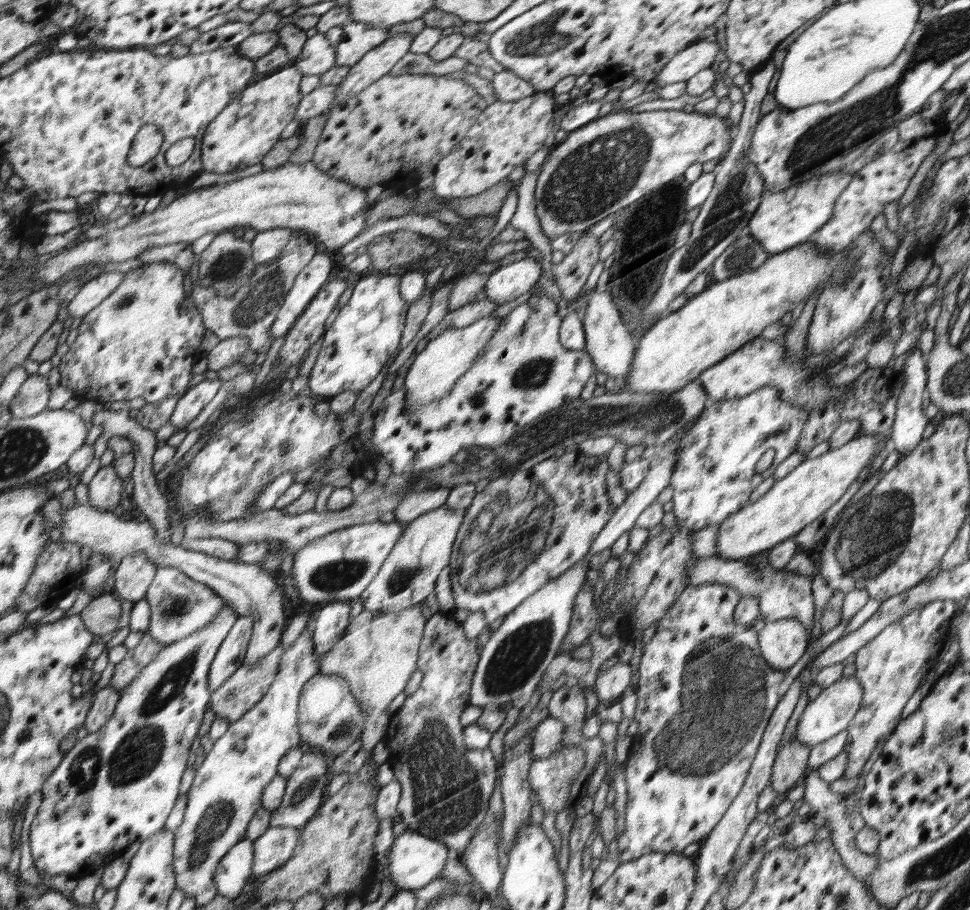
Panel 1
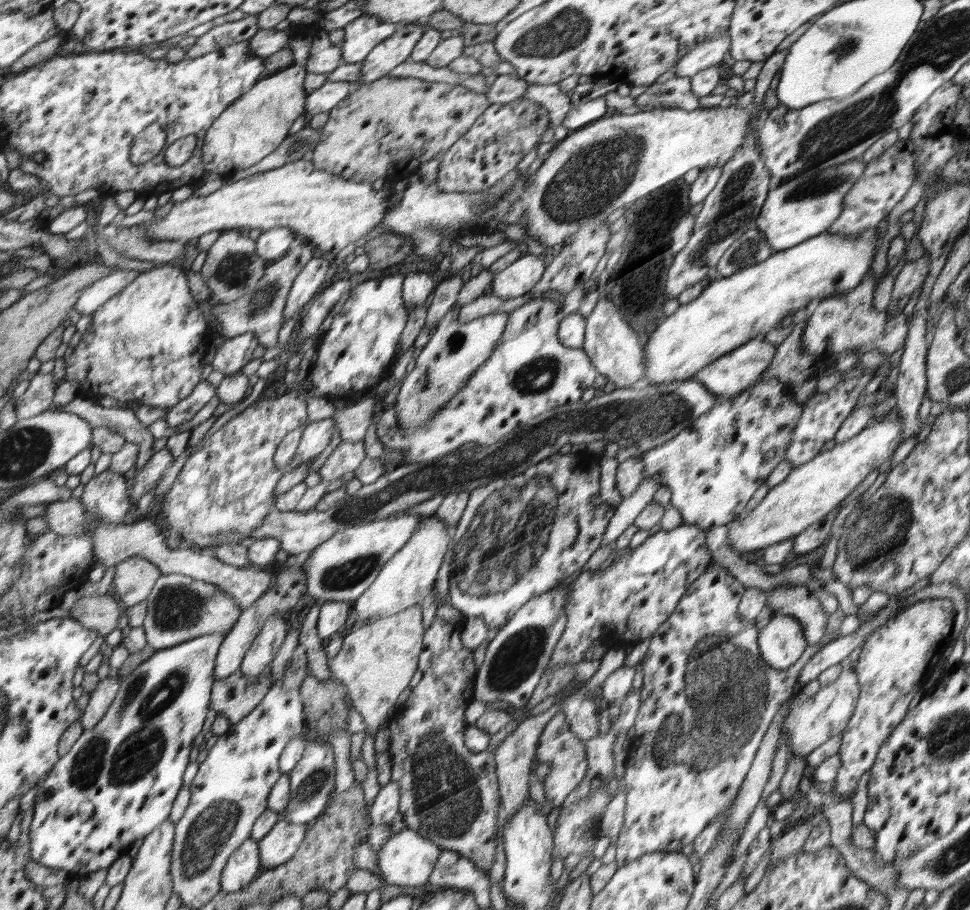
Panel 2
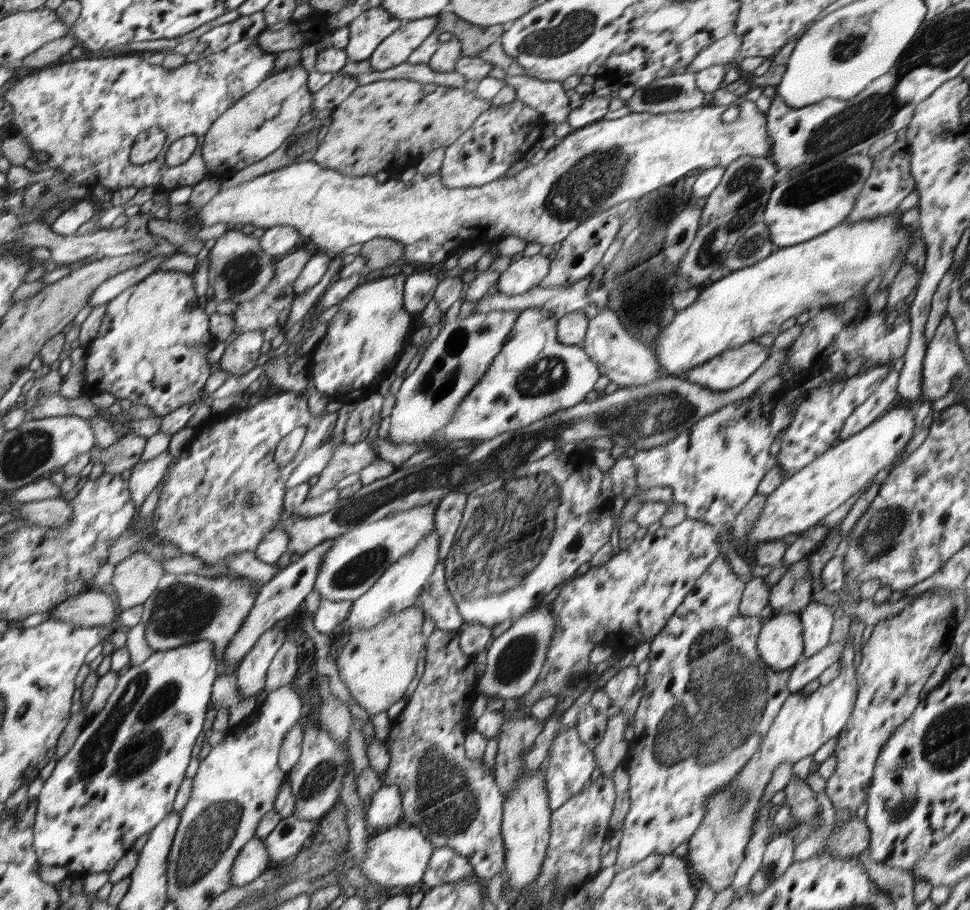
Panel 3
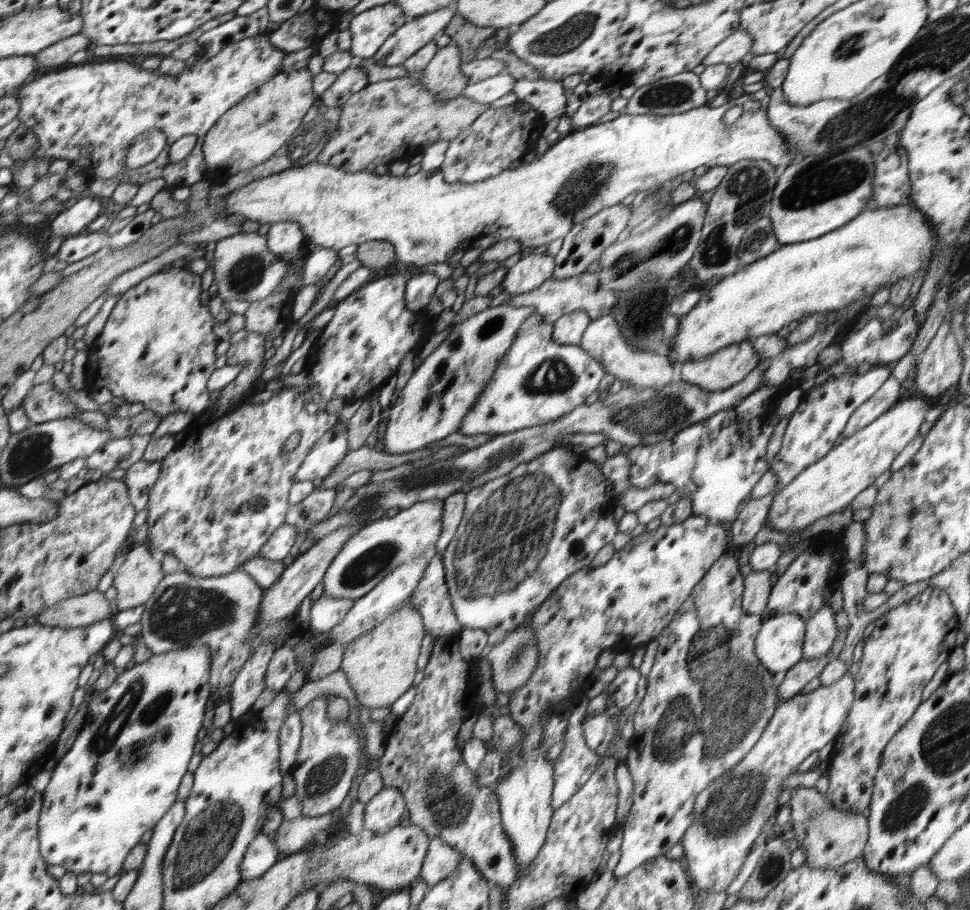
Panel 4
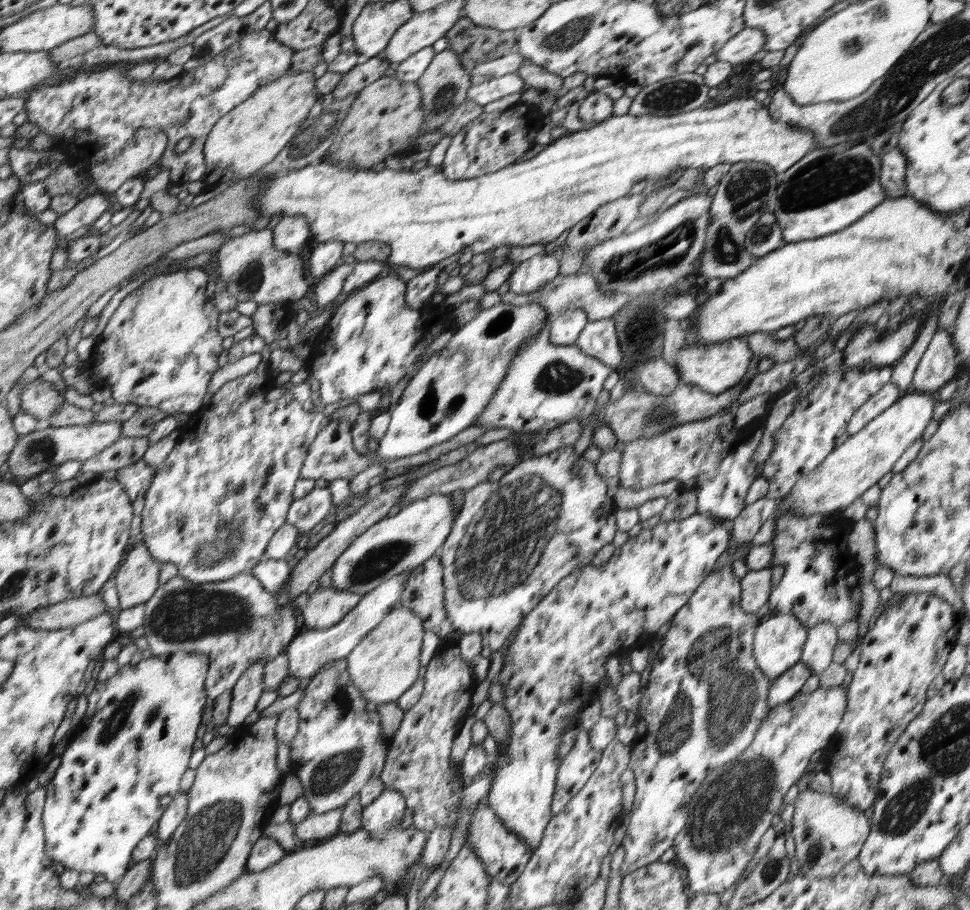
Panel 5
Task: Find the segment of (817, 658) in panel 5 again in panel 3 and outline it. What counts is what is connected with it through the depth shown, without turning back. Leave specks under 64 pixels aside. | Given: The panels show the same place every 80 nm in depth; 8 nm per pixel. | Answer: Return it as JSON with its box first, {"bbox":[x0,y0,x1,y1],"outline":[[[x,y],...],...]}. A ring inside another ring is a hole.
{"bbox":[798,601,834,658],"outline":[[[810,601],[798,612],[804,629],[803,655],[808,658],[830,644],[834,628],[833,609],[828,605]]]}

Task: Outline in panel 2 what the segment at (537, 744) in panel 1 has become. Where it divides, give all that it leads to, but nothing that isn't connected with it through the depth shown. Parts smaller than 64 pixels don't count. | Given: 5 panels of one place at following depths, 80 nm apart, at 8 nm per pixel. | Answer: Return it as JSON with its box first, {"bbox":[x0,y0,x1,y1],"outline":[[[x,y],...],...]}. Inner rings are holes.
{"bbox":[535,712,588,809],"outline":[[[561,712],[556,713],[545,726],[541,740],[536,747],[535,758],[540,763],[548,762],[553,765],[549,771],[549,776],[543,782],[548,809],[562,806],[565,798],[584,780],[584,776],[588,772],[585,746],[577,735],[567,728],[568,724],[569,721]]]}

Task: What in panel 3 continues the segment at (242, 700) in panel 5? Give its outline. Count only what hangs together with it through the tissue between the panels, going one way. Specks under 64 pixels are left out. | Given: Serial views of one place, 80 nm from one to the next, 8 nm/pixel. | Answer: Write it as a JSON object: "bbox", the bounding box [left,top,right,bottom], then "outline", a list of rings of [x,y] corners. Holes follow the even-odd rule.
{"bbox":[236,624,286,697],"outline":[[[276,624],[241,660],[236,673],[237,687],[243,697],[256,696],[265,688],[268,667],[286,636],[282,624]]]}

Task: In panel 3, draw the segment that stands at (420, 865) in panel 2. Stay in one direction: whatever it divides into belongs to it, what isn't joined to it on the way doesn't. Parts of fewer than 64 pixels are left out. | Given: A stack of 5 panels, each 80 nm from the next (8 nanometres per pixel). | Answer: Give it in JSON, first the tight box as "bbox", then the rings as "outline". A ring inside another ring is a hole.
{"bbox":[358,826,434,891],"outline":[[[396,826],[387,830],[378,830],[375,837],[372,837],[370,841],[367,841],[367,853],[365,859],[358,865],[360,865],[362,874],[364,874],[368,880],[376,882],[378,886],[384,888],[404,886],[412,891],[420,885],[434,849],[434,844],[428,837],[424,836],[424,833],[422,833],[419,828],[416,828],[415,826]]]}

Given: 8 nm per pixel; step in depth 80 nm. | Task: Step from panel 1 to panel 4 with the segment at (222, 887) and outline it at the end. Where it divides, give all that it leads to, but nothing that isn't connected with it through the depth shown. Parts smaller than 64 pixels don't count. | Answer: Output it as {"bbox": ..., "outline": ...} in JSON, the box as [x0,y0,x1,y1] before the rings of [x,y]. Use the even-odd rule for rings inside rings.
{"bbox":[241,833,280,880],"outline":[[[258,833],[241,862],[241,880],[262,876],[280,858],[271,835]]]}

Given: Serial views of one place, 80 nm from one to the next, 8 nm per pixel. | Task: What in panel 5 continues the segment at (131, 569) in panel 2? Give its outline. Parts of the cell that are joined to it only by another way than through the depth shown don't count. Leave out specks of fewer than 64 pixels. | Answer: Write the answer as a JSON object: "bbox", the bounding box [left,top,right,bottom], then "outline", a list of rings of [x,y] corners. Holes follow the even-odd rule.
{"bbox":[115,545,160,610],"outline":[[[144,545],[132,547],[115,576],[120,610],[148,603],[158,588],[158,574],[160,562],[150,556],[149,549]]]}

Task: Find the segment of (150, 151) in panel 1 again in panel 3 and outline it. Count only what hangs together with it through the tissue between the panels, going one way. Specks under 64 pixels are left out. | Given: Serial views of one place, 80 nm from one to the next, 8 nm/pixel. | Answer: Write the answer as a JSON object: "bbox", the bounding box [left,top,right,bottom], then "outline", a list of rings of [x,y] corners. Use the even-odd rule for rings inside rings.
{"bbox":[130,126,167,166],"outline":[[[158,126],[139,133],[132,143],[130,164],[140,166],[156,159],[164,151],[166,139],[167,134]]]}

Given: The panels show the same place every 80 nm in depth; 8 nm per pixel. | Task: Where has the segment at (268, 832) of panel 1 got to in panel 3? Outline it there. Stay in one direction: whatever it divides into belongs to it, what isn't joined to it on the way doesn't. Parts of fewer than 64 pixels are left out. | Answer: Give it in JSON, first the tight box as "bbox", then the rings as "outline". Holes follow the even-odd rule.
{"bbox":[263,814,319,865],"outline":[[[294,814],[281,817],[274,830],[263,839],[273,865],[293,859],[306,846],[318,823],[319,819],[302,820]]]}

